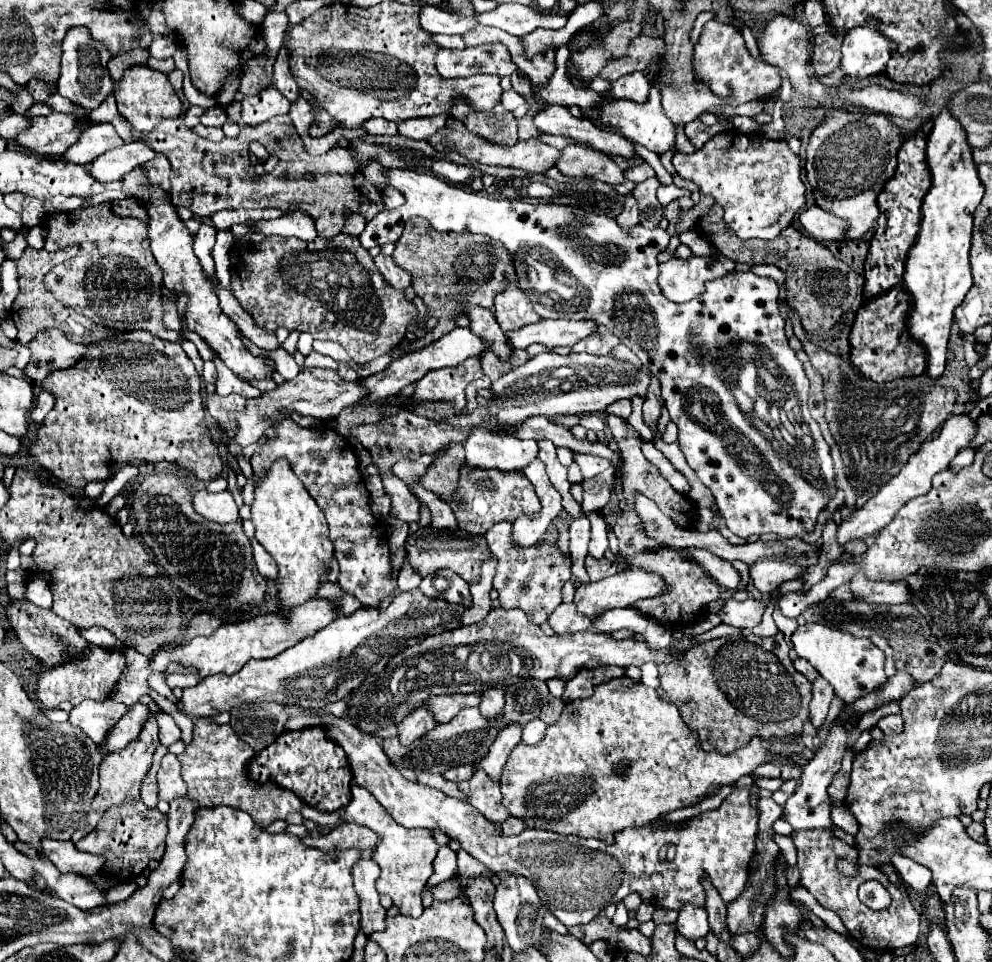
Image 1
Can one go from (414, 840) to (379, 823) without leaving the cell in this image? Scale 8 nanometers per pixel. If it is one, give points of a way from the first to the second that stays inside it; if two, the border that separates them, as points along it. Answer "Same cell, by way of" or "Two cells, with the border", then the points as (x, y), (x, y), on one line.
Same cell, by way of (397, 833)

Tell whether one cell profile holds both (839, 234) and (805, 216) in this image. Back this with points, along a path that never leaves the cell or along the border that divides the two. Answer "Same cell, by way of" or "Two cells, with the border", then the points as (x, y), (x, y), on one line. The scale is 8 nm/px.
Same cell, by way of (822, 223)

